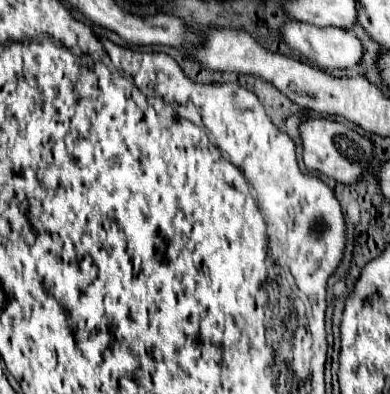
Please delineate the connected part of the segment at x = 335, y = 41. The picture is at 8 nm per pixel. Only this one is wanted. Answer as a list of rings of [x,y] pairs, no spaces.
[[[289,21],[283,27],[283,41],[289,43],[297,53],[301,53],[305,59],[315,63],[321,69],[349,69],[357,65],[363,57],[363,45],[361,41],[351,35],[353,31],[337,29],[337,27],[317,27],[311,23],[301,23],[301,21]]]

